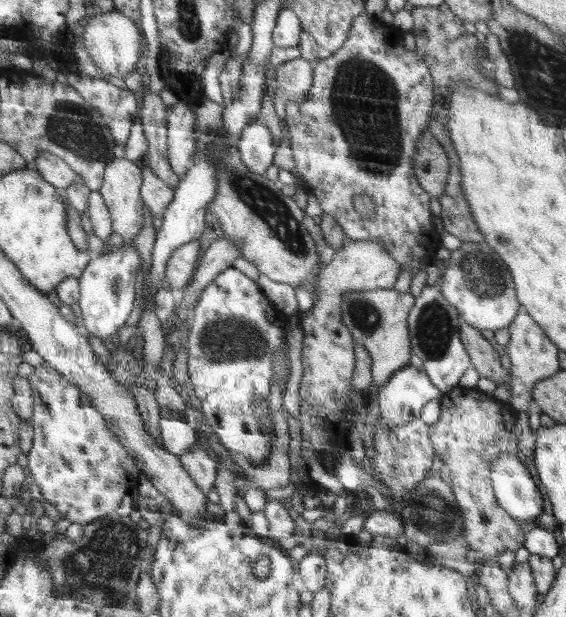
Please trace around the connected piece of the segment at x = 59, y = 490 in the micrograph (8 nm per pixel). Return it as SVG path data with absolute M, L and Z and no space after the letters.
M45 361L35 367L28 379L33 385L36 410L30 420L36 430L34 447L28 454L31 481L42 489L45 500L54 505L71 523L88 525L99 518L110 516L121 508L127 494L138 490L145 477L140 464L106 422L104 412L97 408L79 385L70 381L62 372Z

